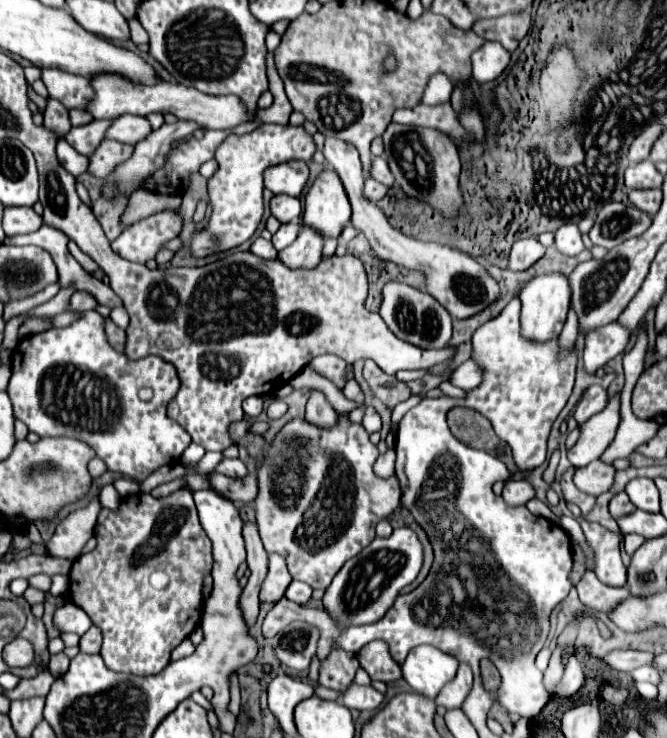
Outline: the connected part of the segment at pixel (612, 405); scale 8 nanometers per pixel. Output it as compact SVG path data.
M610 395L604 411L592 415L592 419L578 425L580 437L576 445L568 451L568 461L574 467L584 467L596 461L604 449L614 441L620 423L620 395Z

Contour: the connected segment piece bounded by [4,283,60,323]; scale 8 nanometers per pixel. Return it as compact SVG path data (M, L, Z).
M54 283L54 285L48 285L44 291L40 291L40 293L32 295L32 297L28 297L28 299L6 303L6 307L4 307L4 321L8 323L8 321L14 319L14 317L26 315L30 309L34 309L34 307L38 307L40 303L46 303L48 299L52 299L58 291L60 291L60 287L58 287L58 283Z

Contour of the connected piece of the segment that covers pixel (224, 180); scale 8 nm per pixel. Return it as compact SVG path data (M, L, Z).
M260 123L258 129L254 129L248 135L230 135L216 151L216 161L218 161L218 171L208 179L208 193L210 193L210 203L214 207L212 217L206 225L204 231L194 235L192 239L192 253L196 257L206 257L218 251L228 251L232 247L242 245L252 237L256 231L262 213L264 213L264 199L262 199L262 173L266 167L302 159L310 161L316 151L314 139L310 133L304 131L302 125L270 125L270 123Z

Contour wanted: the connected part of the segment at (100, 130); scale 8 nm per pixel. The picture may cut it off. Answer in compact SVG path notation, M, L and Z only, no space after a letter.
M92 121L82 127L72 127L70 133L64 137L78 153L82 155L92 155L96 147L104 141L106 129L112 125L112 121Z

